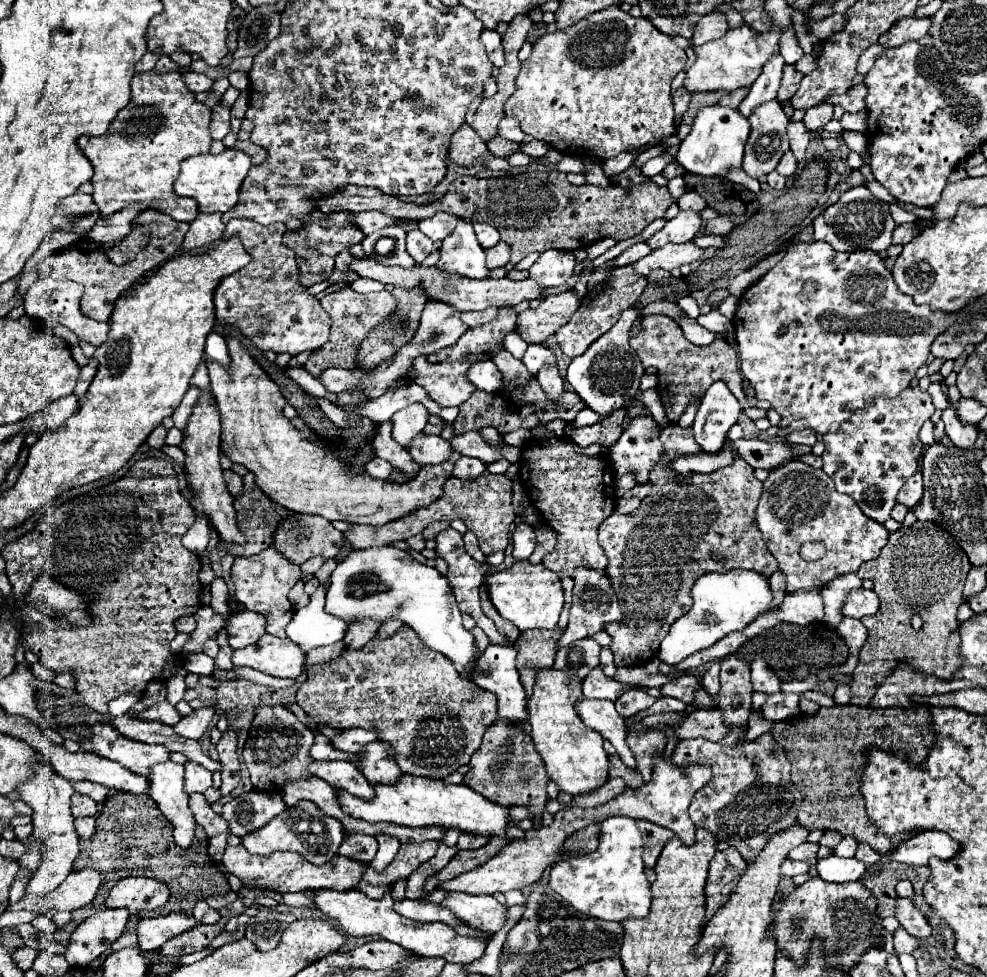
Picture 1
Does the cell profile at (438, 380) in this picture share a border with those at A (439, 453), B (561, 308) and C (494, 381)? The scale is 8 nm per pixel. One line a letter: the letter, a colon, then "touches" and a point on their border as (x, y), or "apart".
A: apart
B: touches (516, 322)
C: touches (470, 367)

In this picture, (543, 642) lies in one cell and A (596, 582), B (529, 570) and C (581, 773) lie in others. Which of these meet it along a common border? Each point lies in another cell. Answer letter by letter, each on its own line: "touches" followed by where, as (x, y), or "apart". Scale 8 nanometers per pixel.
A: touches (559, 638)
B: touches (539, 628)
C: touches (535, 678)

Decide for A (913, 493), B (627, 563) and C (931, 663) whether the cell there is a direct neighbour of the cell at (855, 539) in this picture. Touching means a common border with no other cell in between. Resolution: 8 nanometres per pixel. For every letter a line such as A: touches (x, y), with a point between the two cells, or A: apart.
A: apart
B: touches (761, 532)
C: touches (876, 557)

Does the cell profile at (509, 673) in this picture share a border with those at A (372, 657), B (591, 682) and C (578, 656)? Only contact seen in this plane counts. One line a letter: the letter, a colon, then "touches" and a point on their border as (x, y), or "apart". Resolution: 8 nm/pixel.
A: touches (489, 691)
B: apart
C: apart

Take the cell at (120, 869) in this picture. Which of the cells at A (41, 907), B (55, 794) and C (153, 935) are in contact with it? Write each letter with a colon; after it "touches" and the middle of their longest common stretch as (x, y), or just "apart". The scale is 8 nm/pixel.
A: touches (94, 868)
B: touches (79, 852)
C: touches (182, 911)

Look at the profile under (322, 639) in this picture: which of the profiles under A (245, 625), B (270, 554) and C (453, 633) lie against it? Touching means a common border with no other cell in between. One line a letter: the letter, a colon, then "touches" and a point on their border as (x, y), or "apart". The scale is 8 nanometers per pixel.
A: apart
B: touches (288, 623)
C: touches (331, 614)

